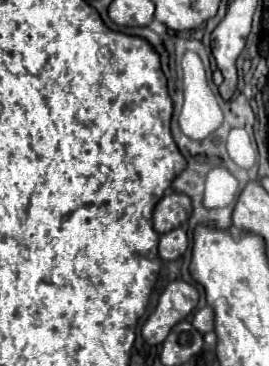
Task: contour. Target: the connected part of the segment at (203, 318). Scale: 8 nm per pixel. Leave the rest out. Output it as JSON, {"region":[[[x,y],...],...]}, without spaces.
{"region":[[[203,307],[193,315],[193,325],[199,333],[207,333],[213,331],[213,309],[211,307]]]}

